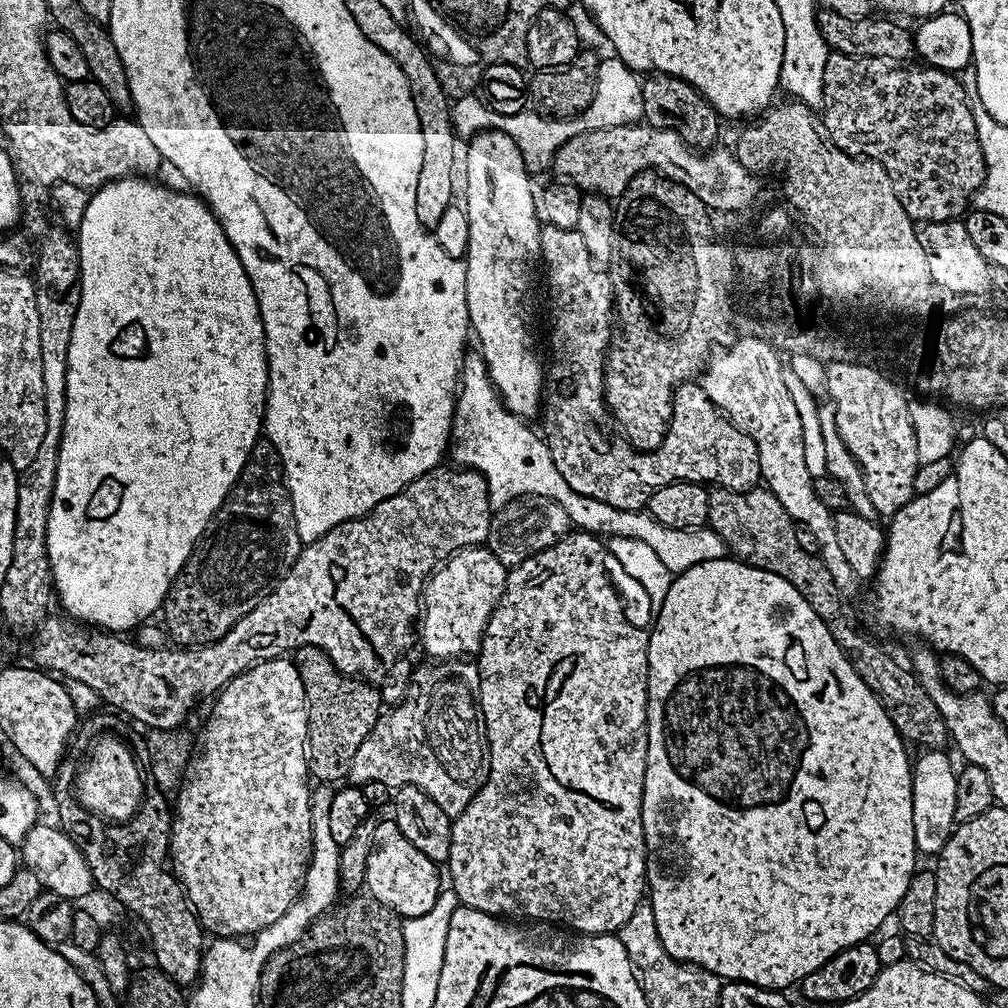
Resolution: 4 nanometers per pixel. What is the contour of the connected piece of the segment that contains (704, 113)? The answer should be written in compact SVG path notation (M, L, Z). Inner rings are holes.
M654 72L643 77L640 89L642 90L642 102L644 103L642 120L647 127L670 130L674 134L678 134L678 138L682 138L682 142L689 144L694 150L711 150L717 147L719 140L716 139L720 136L722 117L693 84L665 72Z

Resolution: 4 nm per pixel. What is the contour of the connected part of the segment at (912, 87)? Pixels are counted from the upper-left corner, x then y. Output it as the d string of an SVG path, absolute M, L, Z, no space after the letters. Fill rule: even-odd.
M829 51L826 58L826 74L824 75L824 102L822 105L822 119L826 130L830 134L830 138L834 142L834 146L838 146L846 154L851 156L862 156L866 160L877 160L879 164L886 170L886 174L890 174L890 182L894 182L894 194L898 194L898 202L902 202L902 210L906 210L906 214L913 222L919 222L921 225L933 224L934 222L942 222L943 220L954 220L963 217L969 211L970 205L973 203L975 194L981 186L983 186L985 176L985 165L982 146L979 144L978 130L975 129L975 116L972 113L973 105L968 102L968 96L964 93L964 88L959 84L957 77L951 72L944 71L938 68L931 68L929 66L921 66L922 68L908 68L912 66L901 66L896 62L889 62L882 58L866 58L865 56L847 56L841 52Z

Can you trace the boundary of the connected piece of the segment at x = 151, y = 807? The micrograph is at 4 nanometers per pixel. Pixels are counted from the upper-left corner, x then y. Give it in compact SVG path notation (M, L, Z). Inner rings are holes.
M149 783L145 787L144 800L136 815L124 823L112 822L112 836L108 836L108 848L104 848L104 828L100 828L100 824L88 824L88 816L84 816L86 811L87 809L76 812L76 808L64 808L64 819L58 824L75 844L83 848L95 887L99 891L101 888L102 891L109 892L122 907L129 908L144 923L144 928L148 931L148 940L152 943L152 952L156 955L155 967L164 972L175 984L195 985L200 978L200 967L204 965L206 932L199 916L192 911L192 906L188 903L184 885L170 871L170 837L174 812L170 807L169 797L156 784ZM92 836L96 836L100 844L92 844Z

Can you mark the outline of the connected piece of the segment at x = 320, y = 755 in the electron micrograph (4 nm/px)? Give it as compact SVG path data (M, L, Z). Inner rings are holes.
M314 646L296 649L294 663L298 678L302 678L302 690L308 707L306 755L311 779L316 782L343 781L358 746L366 742L370 730L374 730L382 714L379 687L355 676L345 676L334 666L334 662L330 662L328 655Z

